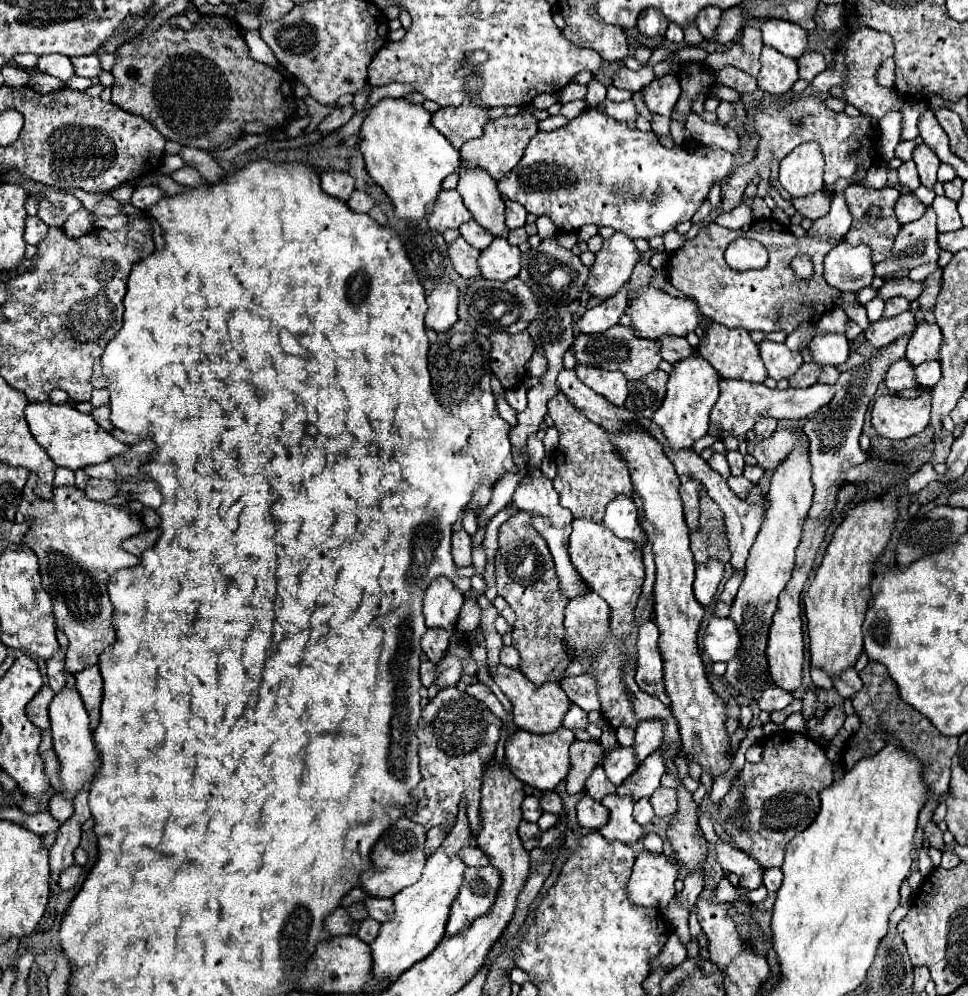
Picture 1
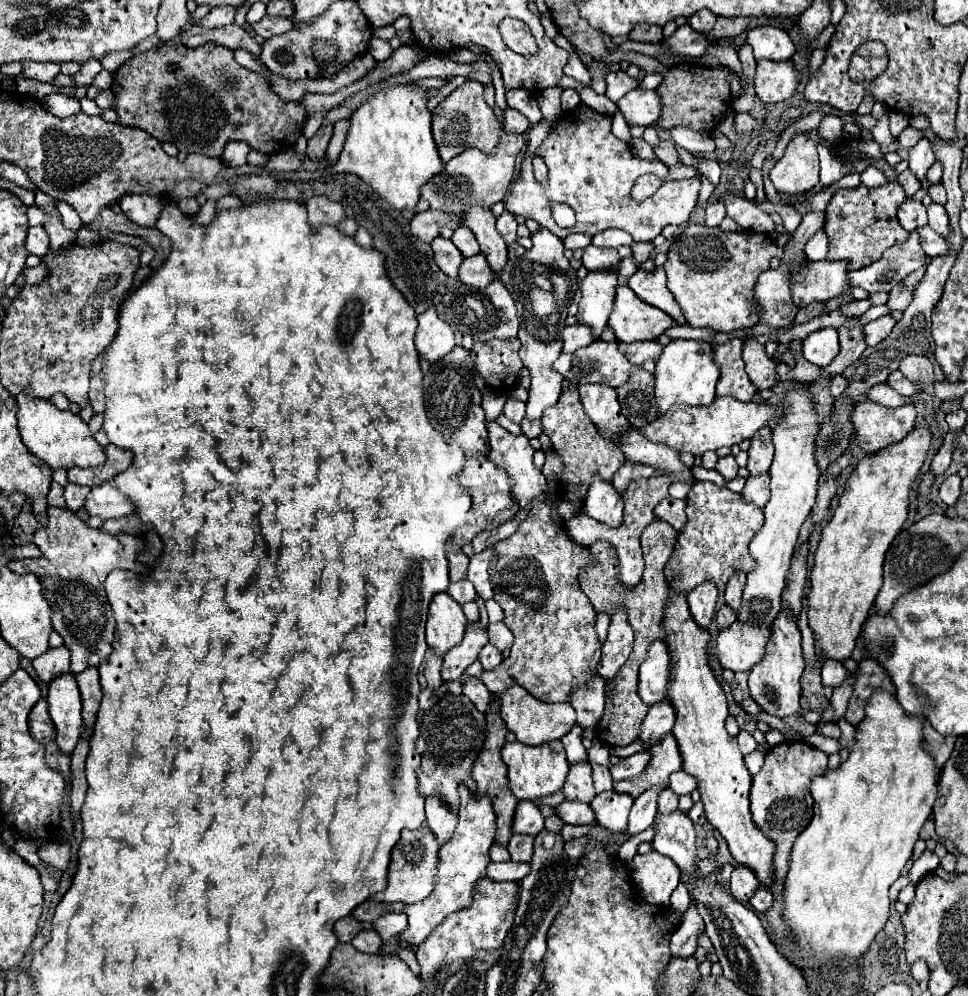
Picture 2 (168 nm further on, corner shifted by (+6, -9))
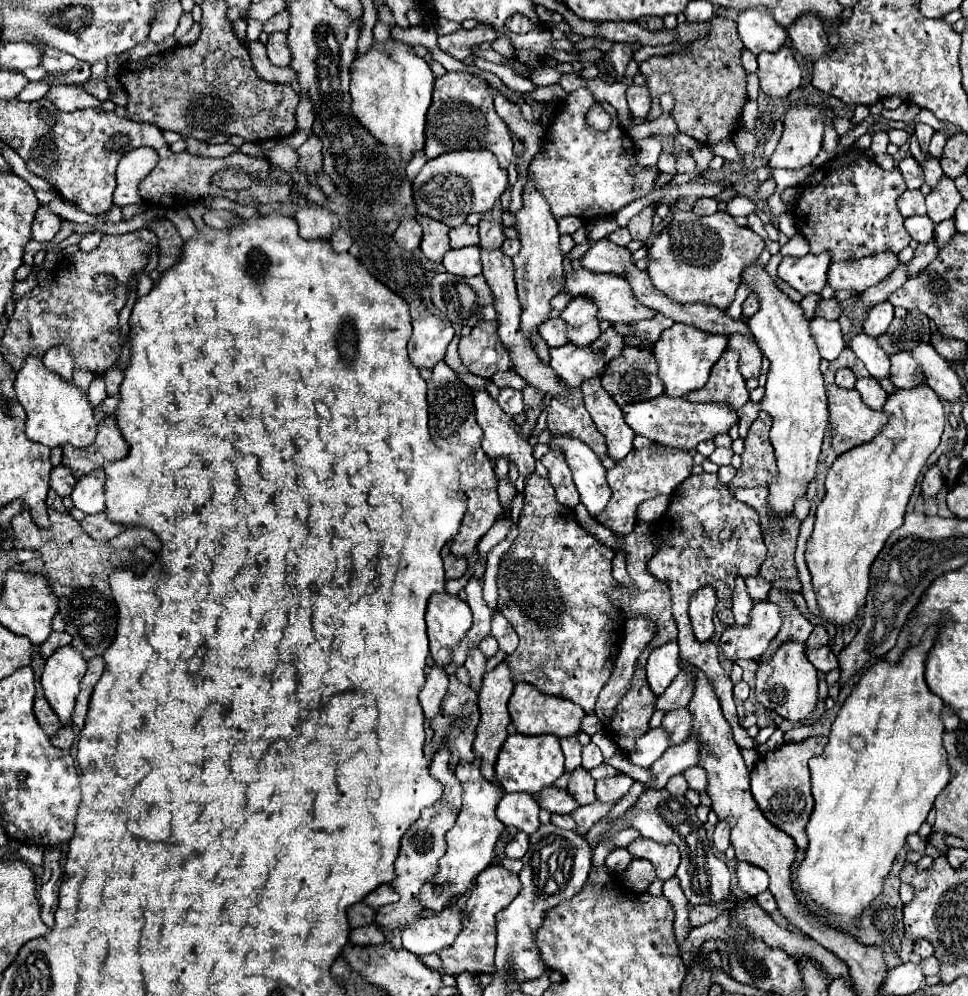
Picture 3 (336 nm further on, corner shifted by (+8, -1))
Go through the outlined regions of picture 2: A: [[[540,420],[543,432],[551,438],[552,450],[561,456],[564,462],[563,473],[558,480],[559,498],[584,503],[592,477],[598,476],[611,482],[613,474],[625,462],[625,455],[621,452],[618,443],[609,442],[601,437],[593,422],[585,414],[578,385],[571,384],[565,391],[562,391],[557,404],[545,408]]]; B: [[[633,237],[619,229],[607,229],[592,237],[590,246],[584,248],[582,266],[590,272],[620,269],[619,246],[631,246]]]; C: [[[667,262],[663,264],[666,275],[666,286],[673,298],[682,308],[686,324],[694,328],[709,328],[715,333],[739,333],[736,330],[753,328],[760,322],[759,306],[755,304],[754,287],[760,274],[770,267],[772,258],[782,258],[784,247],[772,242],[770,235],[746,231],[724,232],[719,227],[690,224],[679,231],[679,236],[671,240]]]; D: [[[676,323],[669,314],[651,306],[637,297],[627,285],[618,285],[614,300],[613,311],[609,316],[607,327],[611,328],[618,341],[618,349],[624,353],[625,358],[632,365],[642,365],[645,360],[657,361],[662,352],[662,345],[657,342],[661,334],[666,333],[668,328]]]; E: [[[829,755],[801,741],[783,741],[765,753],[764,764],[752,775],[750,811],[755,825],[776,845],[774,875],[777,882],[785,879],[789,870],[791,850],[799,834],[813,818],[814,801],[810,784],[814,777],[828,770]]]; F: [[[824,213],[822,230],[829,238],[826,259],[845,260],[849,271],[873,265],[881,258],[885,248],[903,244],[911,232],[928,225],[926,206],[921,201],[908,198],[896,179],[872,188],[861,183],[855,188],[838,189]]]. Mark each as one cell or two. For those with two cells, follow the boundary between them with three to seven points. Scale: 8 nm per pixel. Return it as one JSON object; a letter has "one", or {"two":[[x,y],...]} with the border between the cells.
{"A":"one","B":{"two":[[591,244],[604,247],[617,249]]},"C":"one","D":{"two":[[618,341],[637,341],[656,341]]},"E":"one","F":{"two":[[907,197],[898,206],[896,218],[898,223],[909,233]]}}

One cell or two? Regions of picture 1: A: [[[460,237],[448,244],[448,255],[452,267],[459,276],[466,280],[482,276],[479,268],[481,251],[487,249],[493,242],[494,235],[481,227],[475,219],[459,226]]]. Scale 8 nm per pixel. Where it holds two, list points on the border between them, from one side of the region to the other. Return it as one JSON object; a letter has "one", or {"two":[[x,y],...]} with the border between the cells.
{"A":{"two":[[460,237],[470,244],[480,251]]}}

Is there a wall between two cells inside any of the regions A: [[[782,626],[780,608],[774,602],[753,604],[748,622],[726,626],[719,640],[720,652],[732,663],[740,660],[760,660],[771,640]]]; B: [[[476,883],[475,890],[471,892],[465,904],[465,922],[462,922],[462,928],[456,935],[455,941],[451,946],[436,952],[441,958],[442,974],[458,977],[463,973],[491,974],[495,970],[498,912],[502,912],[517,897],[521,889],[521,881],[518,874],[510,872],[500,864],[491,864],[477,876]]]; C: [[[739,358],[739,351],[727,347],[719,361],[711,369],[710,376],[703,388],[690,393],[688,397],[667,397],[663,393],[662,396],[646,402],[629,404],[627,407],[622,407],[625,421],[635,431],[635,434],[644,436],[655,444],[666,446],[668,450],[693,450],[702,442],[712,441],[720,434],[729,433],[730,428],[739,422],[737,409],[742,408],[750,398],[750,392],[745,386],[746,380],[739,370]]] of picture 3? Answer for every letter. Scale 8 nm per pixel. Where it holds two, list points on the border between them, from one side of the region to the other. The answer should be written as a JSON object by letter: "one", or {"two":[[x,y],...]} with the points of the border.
{"A":"one","B":"one","C":{"two":[[687,399],[722,402],[736,410]]}}

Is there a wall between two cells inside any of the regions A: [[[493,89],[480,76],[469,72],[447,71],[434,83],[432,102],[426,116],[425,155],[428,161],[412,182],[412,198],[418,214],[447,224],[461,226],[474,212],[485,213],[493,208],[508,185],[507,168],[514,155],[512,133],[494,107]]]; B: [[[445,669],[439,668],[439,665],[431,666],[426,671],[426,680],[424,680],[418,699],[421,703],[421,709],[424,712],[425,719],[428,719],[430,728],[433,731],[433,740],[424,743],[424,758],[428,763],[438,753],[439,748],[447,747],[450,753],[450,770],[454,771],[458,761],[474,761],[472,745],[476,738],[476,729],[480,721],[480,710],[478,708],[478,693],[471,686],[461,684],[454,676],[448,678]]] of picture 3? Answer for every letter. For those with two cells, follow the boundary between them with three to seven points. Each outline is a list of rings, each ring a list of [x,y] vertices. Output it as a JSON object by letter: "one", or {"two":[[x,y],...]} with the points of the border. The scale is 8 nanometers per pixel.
{"A":{"two":[[428,159],[454,149],[486,147],[506,170]]},"B":{"two":[[449,678],[447,691],[442,697],[438,711],[430,721]]}}

